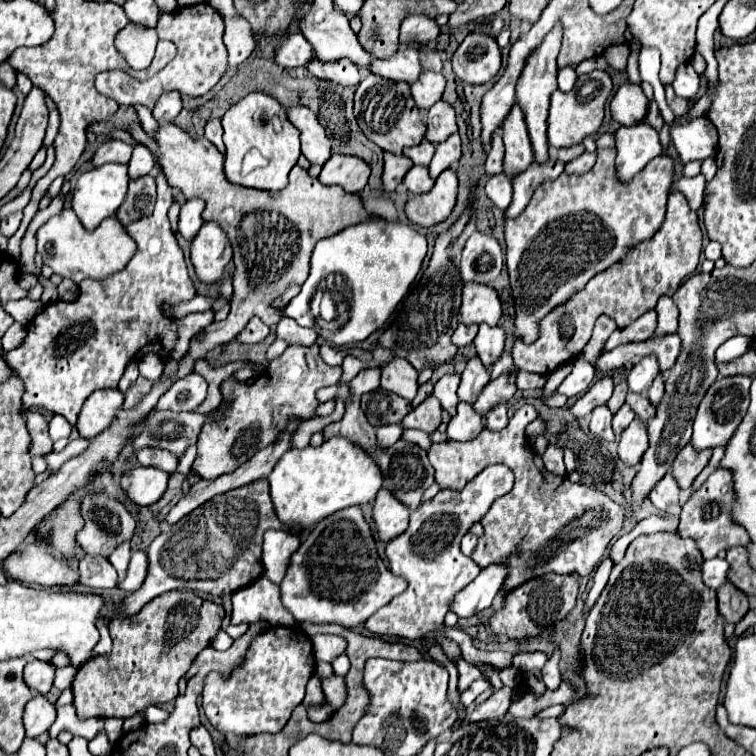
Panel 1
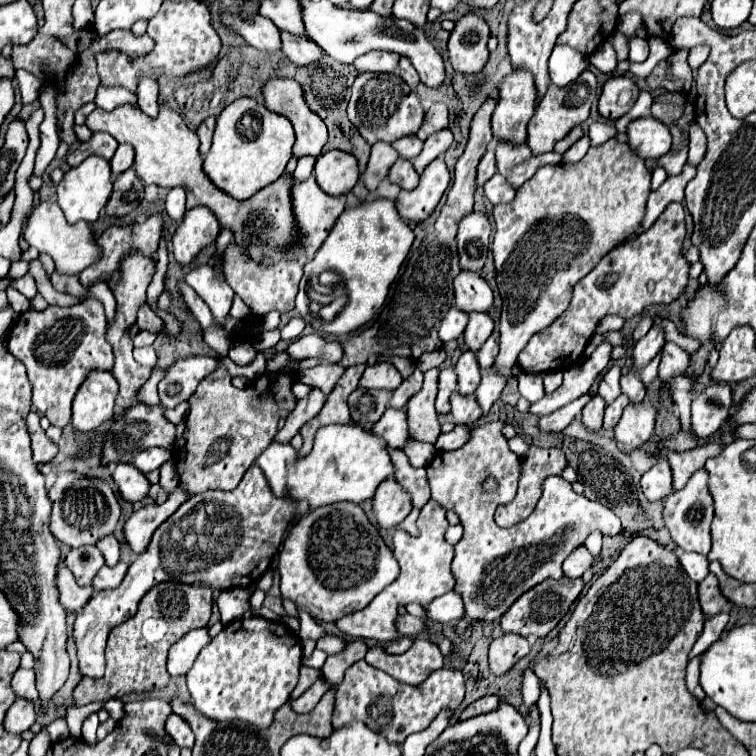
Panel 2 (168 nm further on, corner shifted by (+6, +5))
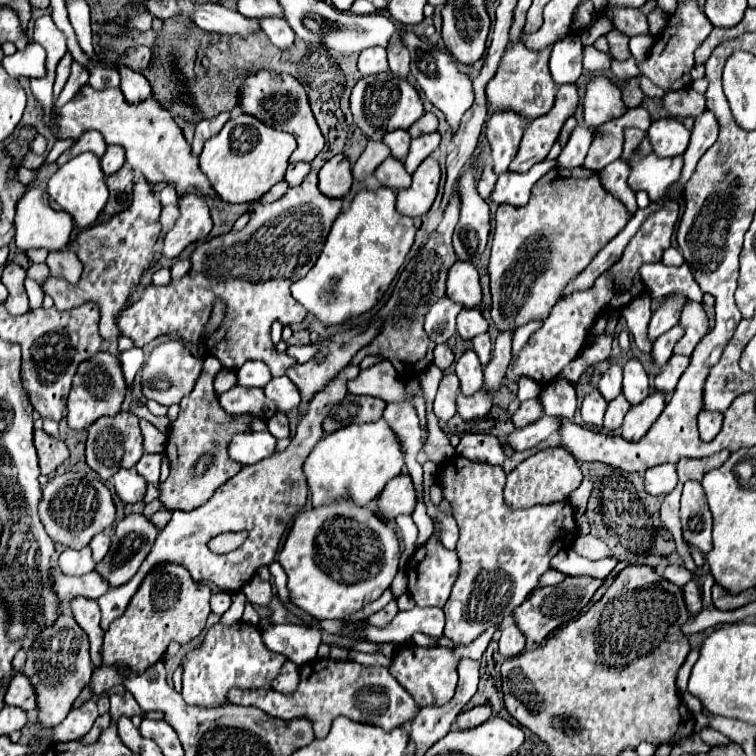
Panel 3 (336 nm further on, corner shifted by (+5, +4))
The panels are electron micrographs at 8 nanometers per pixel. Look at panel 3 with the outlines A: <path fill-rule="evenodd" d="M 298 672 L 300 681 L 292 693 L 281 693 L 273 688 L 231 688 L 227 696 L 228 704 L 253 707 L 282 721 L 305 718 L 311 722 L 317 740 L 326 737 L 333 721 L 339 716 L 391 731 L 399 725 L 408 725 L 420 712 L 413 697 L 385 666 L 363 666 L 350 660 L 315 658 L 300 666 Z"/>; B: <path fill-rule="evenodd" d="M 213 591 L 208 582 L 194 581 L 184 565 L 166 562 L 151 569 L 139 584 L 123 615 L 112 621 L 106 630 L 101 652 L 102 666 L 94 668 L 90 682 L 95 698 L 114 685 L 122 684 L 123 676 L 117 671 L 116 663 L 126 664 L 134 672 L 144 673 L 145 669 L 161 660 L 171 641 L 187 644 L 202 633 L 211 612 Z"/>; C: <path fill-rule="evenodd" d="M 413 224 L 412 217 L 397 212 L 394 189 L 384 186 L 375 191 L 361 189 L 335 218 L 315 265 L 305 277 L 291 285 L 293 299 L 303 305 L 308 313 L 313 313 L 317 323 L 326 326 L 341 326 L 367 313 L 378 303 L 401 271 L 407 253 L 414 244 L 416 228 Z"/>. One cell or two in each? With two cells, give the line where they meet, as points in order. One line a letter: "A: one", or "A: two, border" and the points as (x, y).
A: one
B: one
C: one

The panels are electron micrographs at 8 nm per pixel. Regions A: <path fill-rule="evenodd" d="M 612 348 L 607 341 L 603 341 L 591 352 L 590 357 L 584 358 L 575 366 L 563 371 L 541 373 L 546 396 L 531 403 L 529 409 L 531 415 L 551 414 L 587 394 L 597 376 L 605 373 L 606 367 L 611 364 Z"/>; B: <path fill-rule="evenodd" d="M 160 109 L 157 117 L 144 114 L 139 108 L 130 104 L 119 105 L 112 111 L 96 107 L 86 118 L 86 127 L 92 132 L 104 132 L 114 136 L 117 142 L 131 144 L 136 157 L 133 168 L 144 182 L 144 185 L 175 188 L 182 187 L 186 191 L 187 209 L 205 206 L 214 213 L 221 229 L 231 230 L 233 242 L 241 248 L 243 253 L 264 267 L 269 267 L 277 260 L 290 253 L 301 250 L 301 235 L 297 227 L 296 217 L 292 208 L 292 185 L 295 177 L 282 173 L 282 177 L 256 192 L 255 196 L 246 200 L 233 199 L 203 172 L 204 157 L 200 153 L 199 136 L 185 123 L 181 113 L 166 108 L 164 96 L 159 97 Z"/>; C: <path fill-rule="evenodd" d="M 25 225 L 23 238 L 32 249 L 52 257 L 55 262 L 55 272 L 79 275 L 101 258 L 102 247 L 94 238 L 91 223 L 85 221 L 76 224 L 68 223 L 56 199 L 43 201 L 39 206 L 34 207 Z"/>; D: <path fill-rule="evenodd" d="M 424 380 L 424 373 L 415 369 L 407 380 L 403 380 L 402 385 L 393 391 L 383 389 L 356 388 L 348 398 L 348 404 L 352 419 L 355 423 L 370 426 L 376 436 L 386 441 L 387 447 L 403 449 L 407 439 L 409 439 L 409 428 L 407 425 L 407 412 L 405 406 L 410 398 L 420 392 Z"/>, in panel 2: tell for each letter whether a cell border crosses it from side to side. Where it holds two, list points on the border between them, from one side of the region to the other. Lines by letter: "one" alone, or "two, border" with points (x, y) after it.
A: two, border (563, 371), (561, 384), (546, 394)
B: one
C: one
D: two, border (404, 409), (391, 406), (370, 426)

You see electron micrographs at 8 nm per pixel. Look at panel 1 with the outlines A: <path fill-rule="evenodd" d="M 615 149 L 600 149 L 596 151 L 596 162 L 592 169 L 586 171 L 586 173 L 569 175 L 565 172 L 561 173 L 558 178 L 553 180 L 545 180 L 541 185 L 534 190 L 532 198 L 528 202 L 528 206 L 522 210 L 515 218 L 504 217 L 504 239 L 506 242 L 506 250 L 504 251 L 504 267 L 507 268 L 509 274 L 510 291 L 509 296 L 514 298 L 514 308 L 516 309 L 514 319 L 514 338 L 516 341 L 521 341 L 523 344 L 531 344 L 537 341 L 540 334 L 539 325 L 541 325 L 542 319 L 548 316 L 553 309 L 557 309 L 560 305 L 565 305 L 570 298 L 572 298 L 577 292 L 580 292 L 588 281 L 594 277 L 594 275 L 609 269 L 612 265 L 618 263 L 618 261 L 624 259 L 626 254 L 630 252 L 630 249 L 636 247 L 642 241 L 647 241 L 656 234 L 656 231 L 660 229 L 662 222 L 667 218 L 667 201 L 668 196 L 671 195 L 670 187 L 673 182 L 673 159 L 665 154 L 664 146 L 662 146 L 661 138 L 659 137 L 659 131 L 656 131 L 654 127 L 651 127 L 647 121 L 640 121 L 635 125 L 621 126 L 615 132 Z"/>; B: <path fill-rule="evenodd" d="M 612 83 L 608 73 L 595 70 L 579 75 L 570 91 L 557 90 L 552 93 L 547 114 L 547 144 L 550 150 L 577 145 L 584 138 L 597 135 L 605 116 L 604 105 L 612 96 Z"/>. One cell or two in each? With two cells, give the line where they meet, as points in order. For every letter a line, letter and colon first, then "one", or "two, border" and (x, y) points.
A: two, border (615, 149), (614, 166), (616, 174), (624, 181), (635, 175), (656, 156), (664, 154)
B: one

